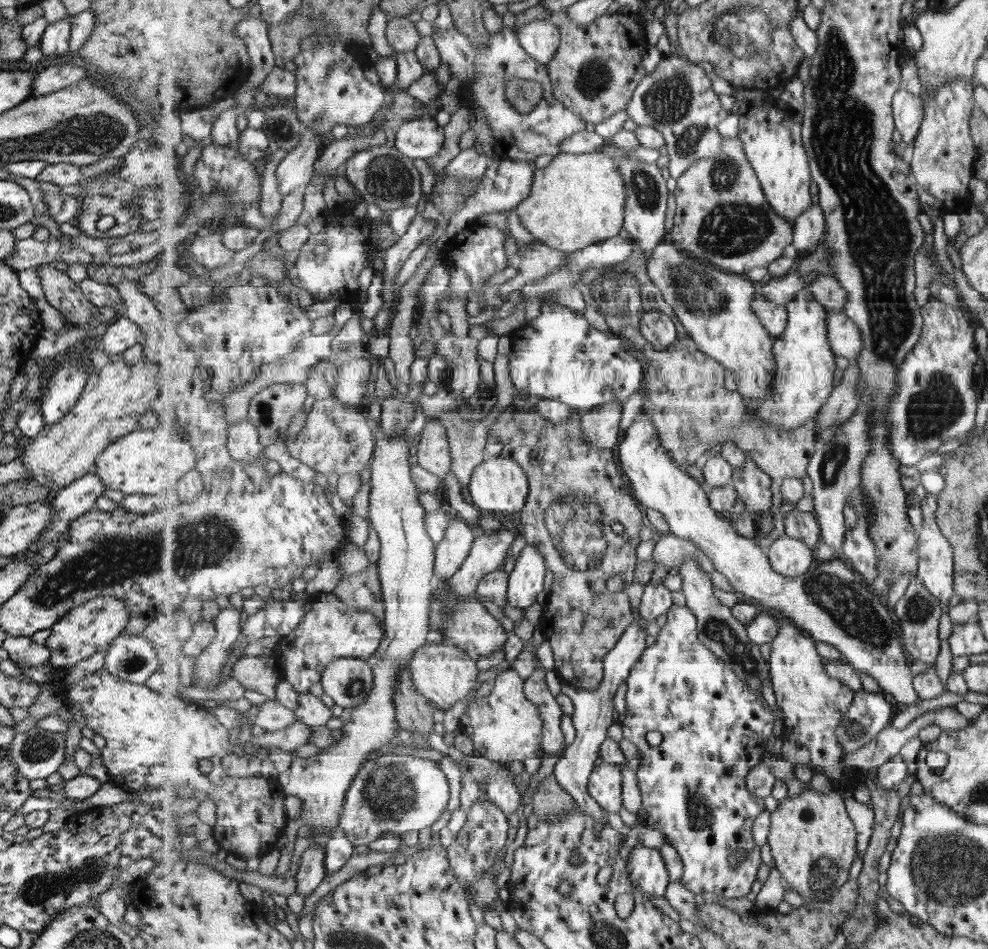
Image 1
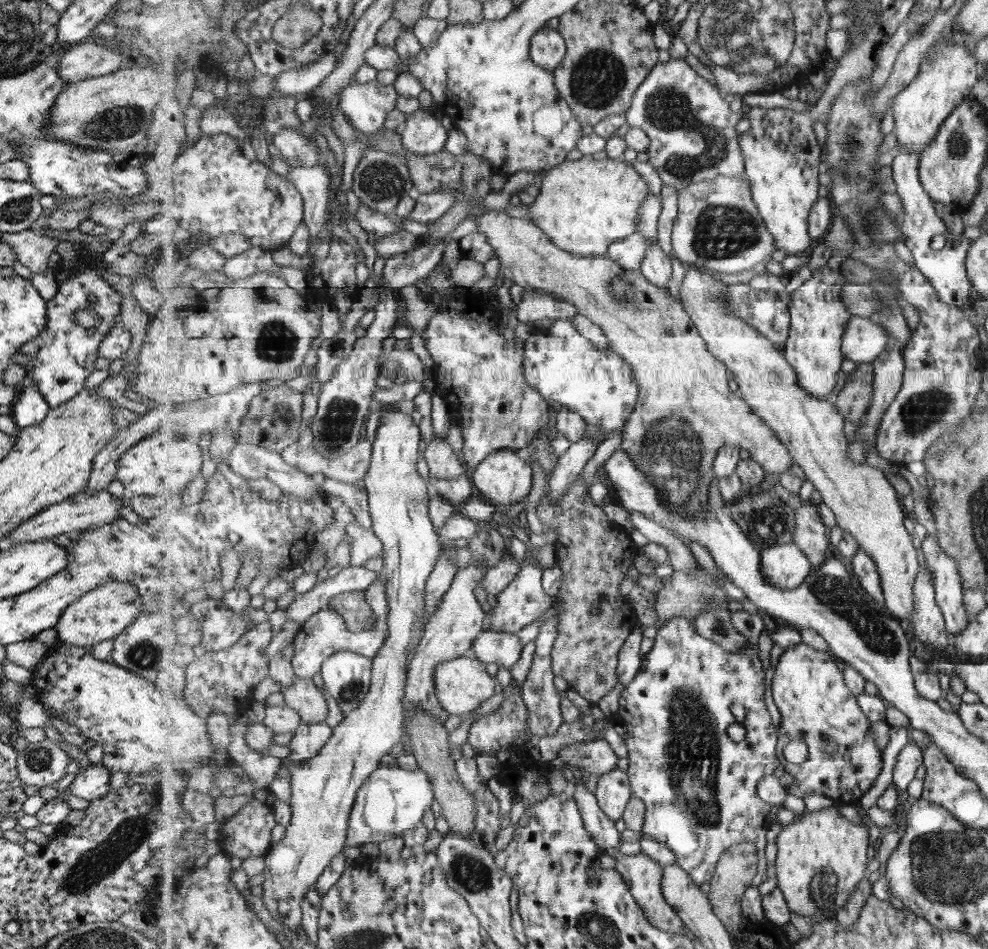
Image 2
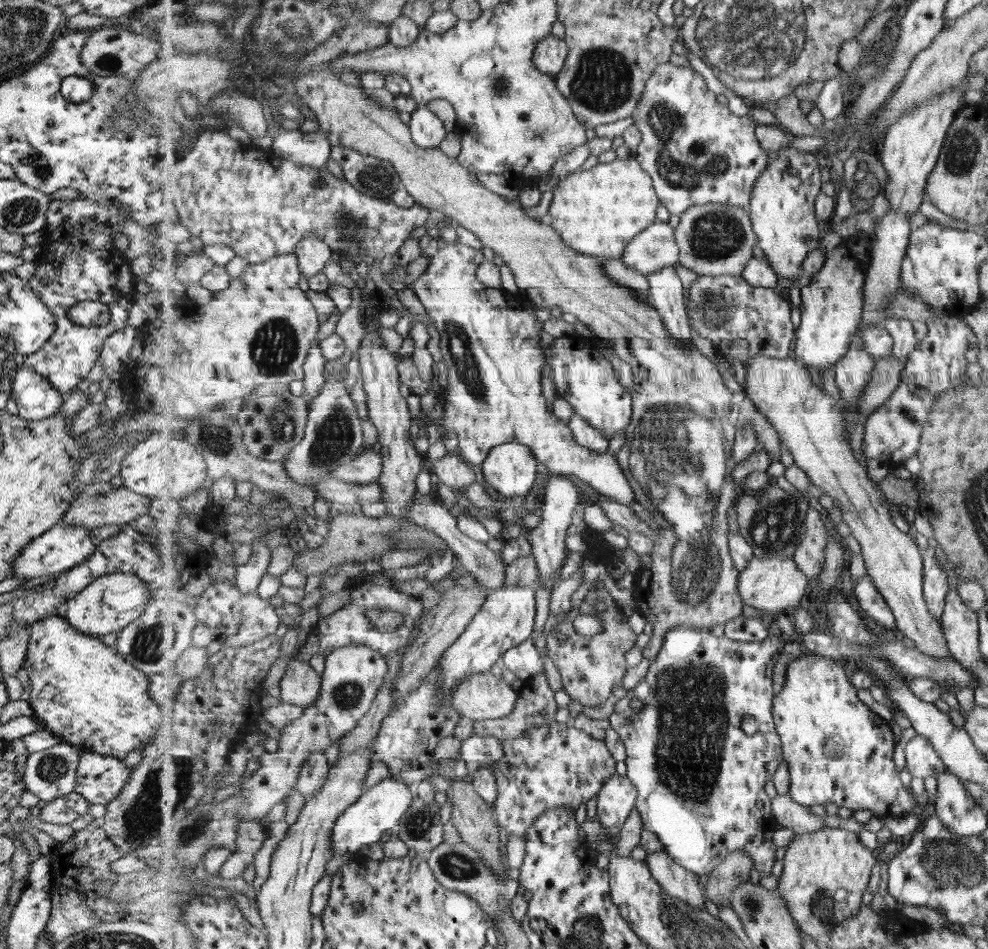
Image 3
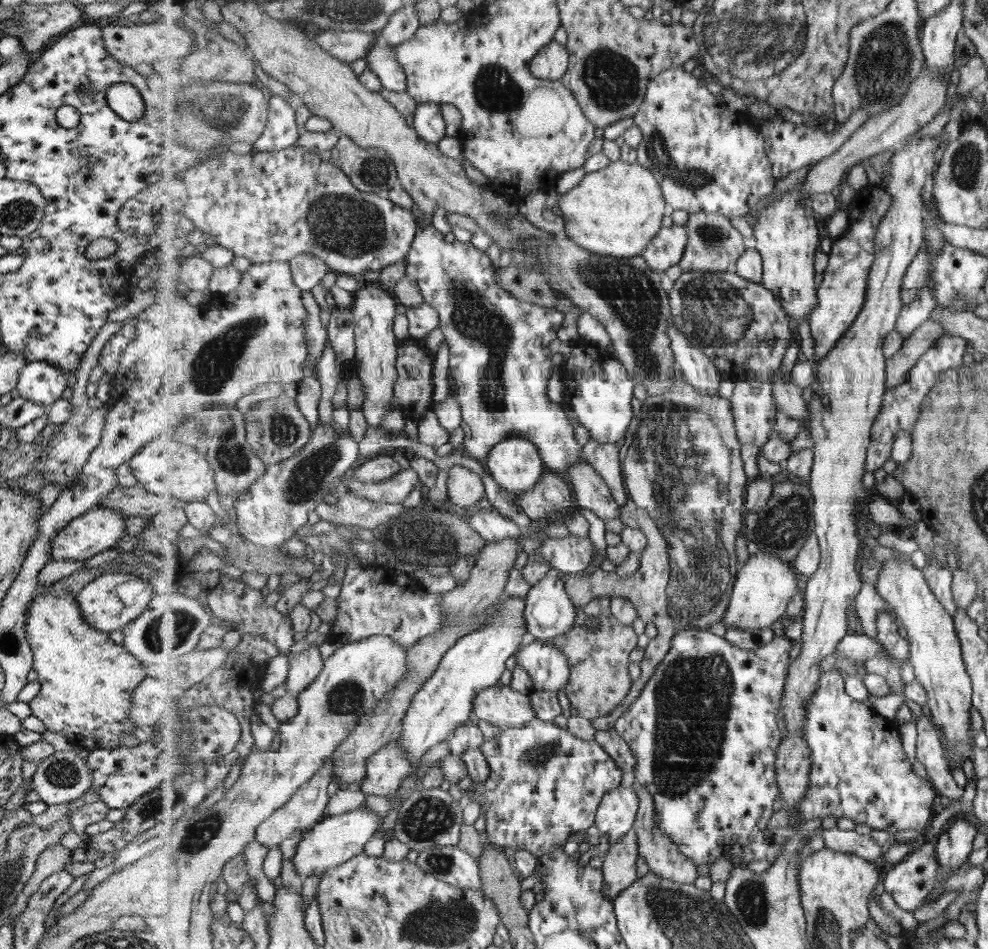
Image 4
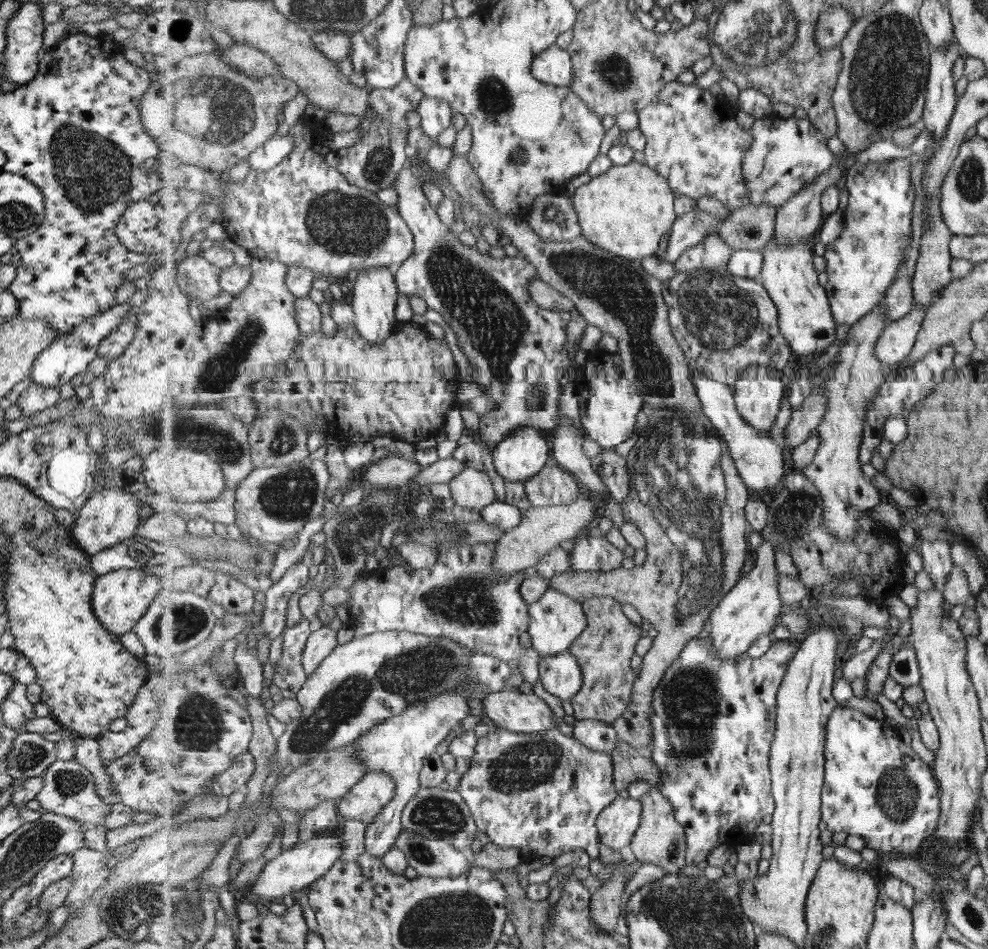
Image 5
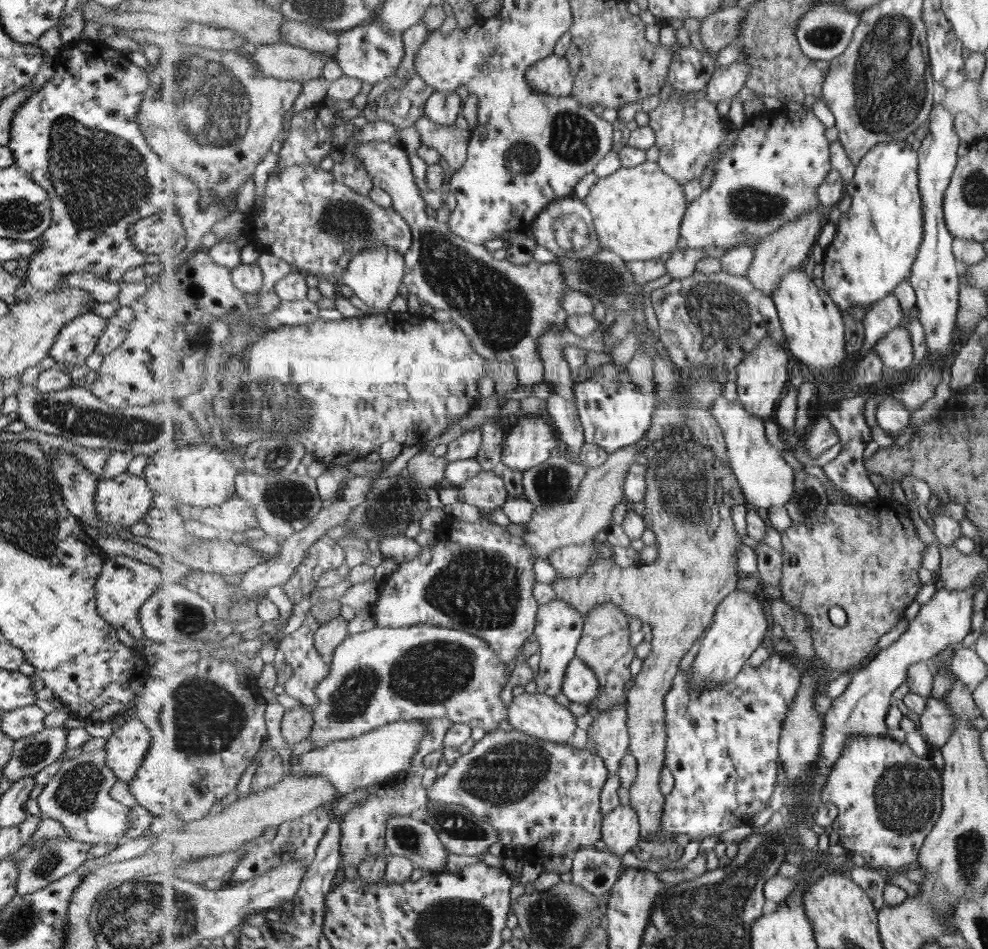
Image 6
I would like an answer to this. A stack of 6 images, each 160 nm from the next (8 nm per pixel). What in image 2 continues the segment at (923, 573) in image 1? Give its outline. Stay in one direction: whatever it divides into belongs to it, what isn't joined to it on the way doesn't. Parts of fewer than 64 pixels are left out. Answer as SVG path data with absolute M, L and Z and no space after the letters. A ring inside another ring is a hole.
M939 533L927 534L918 544L923 562L933 571L936 599L946 618L945 634L956 636L965 630L972 620L967 616L963 604L964 579L958 562L943 548Z

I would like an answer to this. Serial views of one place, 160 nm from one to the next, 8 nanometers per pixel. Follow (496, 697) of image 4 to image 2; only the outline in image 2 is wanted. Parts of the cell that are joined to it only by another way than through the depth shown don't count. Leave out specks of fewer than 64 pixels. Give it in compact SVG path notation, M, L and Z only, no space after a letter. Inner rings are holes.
M466 657L440 662L436 666L434 679L435 685L437 685L437 697L439 697L441 705L445 707L447 713L459 717L473 714L473 711L479 708L485 700L495 697L498 682L487 672L483 661L479 658L471 659Z

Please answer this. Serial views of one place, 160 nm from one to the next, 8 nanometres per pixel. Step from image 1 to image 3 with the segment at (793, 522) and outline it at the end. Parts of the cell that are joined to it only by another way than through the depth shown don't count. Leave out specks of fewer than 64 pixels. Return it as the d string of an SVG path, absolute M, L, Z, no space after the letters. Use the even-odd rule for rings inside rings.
M810 508L805 519L807 532L794 554L798 567L808 576L818 577L826 564L828 534L825 522L817 510Z

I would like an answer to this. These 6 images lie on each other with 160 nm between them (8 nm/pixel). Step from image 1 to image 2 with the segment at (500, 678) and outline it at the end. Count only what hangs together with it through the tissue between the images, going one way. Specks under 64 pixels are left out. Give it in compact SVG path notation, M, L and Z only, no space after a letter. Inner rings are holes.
M513 680L504 689L505 700L492 714L479 717L468 732L467 746L470 751L499 751L507 749L515 738L527 733L529 710L521 698L522 687Z

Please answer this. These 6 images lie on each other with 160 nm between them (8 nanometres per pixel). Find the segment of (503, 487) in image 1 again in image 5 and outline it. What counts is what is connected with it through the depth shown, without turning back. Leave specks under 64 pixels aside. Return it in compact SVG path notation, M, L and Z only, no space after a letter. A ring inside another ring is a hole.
M523 427L503 439L492 450L497 472L511 483L525 483L549 462L551 442L539 429Z

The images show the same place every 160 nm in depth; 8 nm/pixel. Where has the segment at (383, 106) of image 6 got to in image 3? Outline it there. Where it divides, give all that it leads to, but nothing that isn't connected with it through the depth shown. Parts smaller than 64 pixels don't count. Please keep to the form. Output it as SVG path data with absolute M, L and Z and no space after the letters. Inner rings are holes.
M334 146L331 156L344 172L344 178L359 192L375 198L391 200L393 194L404 188L404 182L392 162L371 155L364 155L351 147Z

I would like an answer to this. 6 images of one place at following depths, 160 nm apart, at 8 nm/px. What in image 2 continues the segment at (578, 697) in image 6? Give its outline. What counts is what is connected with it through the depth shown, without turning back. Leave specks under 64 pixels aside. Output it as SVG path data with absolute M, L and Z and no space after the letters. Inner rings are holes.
M483 629L472 644L474 654L485 664L496 664L497 667L510 669L519 662L523 646L517 634L490 631Z

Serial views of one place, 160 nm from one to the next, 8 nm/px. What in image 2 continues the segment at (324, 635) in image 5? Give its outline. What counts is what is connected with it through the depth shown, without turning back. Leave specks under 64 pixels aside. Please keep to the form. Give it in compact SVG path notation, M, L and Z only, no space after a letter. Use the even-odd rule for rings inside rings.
M297 678L283 695L284 704L297 711L305 724L323 723L329 714L325 694L311 678Z

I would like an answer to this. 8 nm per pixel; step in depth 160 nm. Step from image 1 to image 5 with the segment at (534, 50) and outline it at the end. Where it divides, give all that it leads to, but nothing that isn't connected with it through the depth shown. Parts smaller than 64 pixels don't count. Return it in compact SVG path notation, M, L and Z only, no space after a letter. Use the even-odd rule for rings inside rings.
M558 44L553 45L550 49L544 50L532 62L532 73L536 79L541 82L569 87L574 77L574 62L568 50L563 50Z

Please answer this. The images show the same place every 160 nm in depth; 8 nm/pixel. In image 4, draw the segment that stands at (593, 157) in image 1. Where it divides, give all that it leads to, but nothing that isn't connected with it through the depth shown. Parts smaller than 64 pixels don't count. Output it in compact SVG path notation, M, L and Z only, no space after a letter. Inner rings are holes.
M637 160L634 163L612 161L601 170L587 173L575 188L560 196L560 202L567 225L566 236L587 251L616 258L642 256L647 246L651 246L651 240L661 232L665 207L668 206L658 179Z

